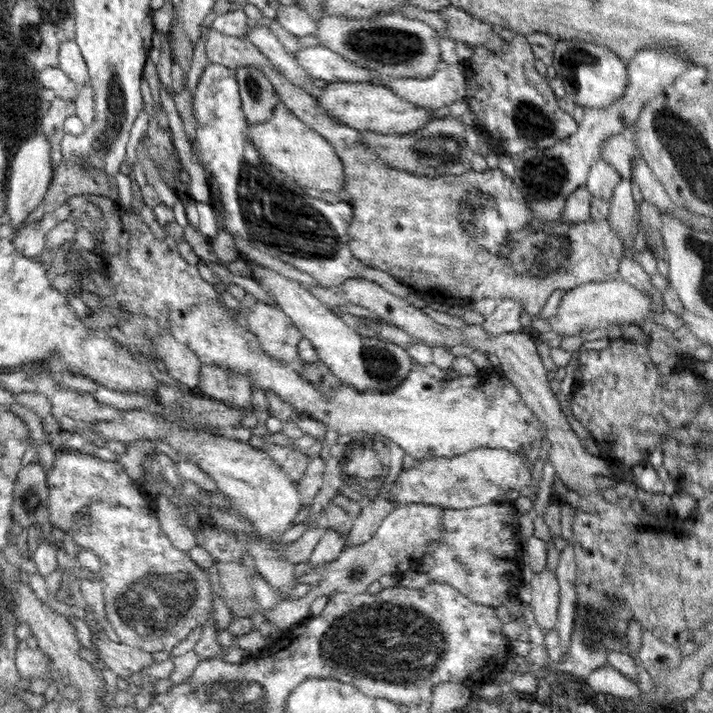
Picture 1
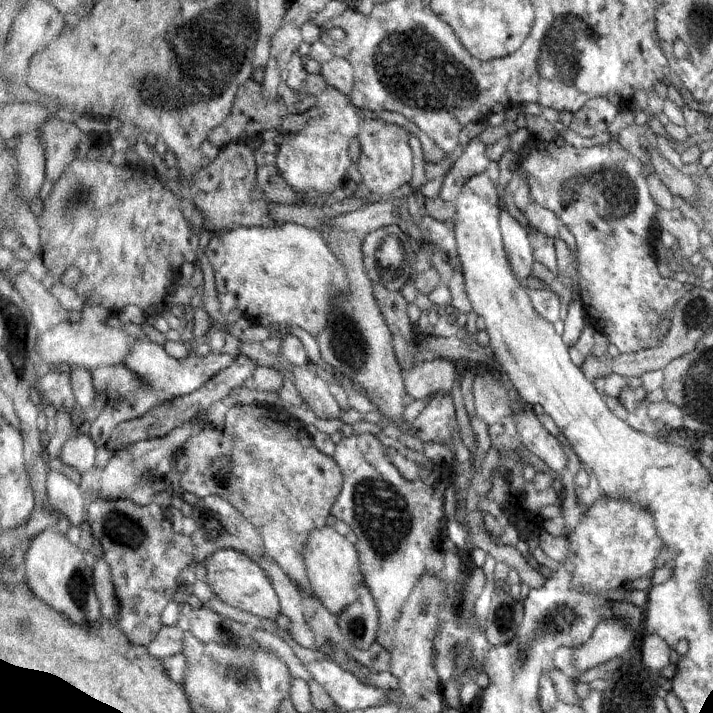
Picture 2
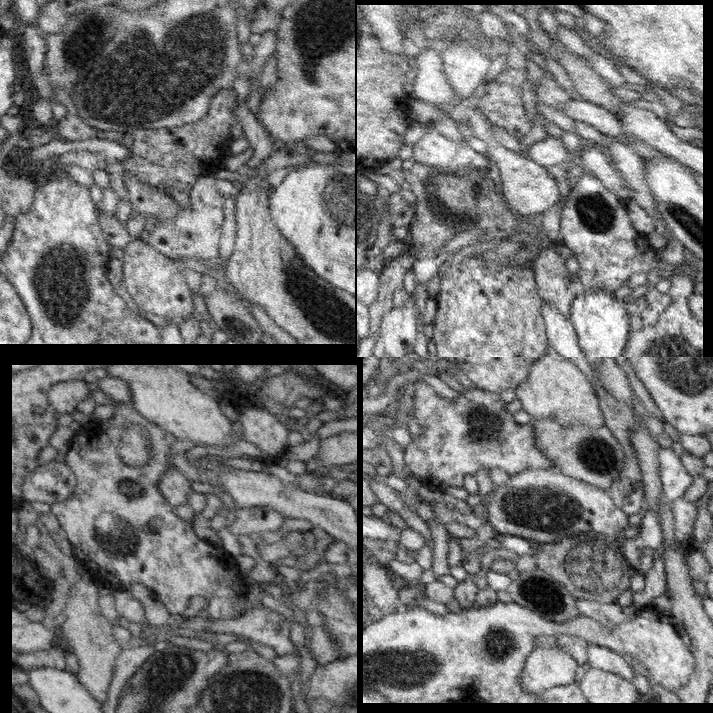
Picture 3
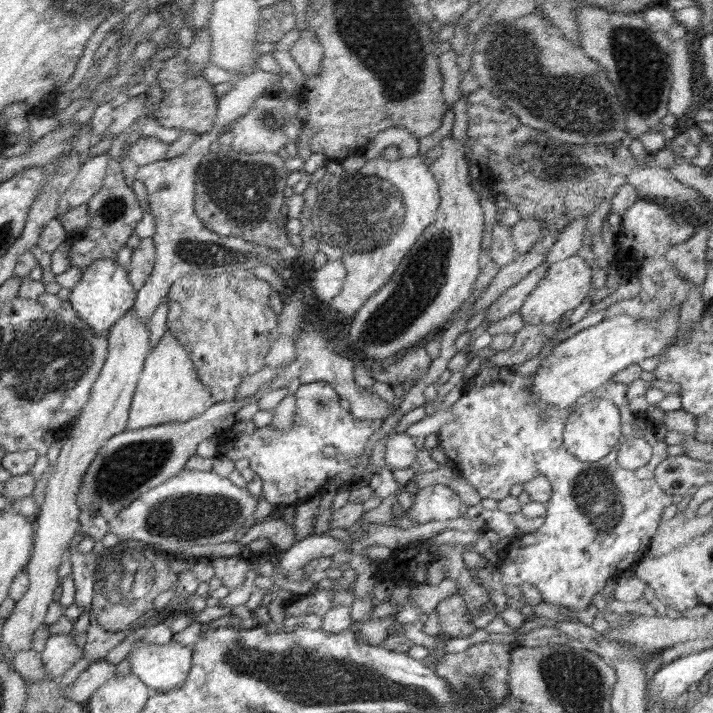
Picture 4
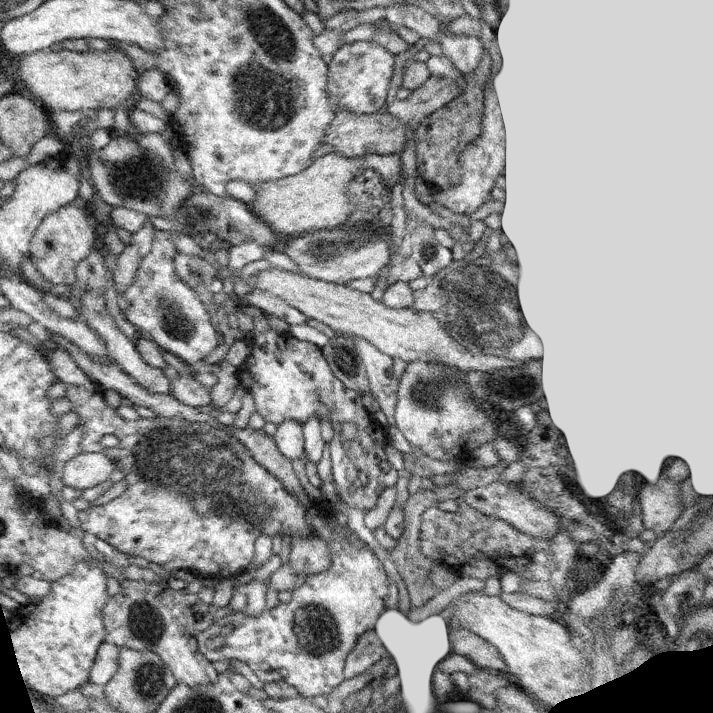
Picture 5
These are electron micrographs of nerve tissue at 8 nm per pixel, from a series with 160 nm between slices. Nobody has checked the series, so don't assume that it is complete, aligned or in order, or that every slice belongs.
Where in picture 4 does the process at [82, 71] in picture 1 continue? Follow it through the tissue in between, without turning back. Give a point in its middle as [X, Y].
[119, 701]

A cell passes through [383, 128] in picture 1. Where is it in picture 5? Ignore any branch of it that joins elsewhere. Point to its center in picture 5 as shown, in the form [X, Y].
[360, 73]

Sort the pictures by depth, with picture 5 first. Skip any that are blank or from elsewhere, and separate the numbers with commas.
5, 4, 3, 2, 1

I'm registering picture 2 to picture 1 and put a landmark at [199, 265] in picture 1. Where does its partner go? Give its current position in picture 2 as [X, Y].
[475, 500]

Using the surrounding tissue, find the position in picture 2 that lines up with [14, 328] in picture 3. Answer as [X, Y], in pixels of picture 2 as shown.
[481, 40]

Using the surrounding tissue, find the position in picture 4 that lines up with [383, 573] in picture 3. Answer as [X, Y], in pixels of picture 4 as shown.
[335, 584]

